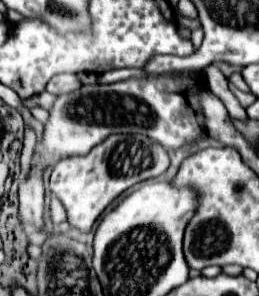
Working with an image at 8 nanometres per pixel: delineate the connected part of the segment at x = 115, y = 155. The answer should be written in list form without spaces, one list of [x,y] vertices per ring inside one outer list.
[[[110,134],[104,142],[94,146],[86,156],[72,156],[60,160],[52,168],[50,190],[64,204],[68,222],[74,228],[90,230],[106,206],[130,186],[160,176],[168,170],[170,158],[164,146],[144,134]]]

